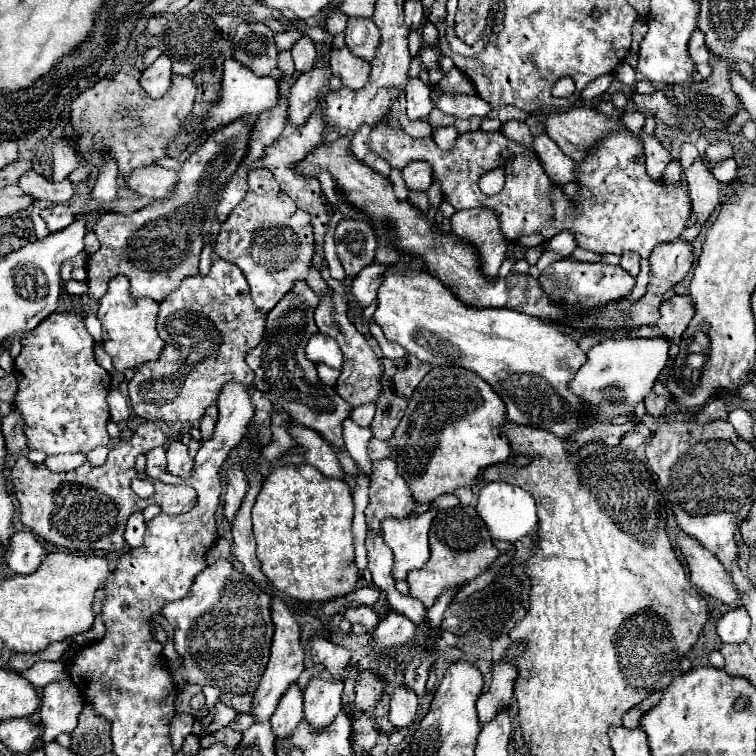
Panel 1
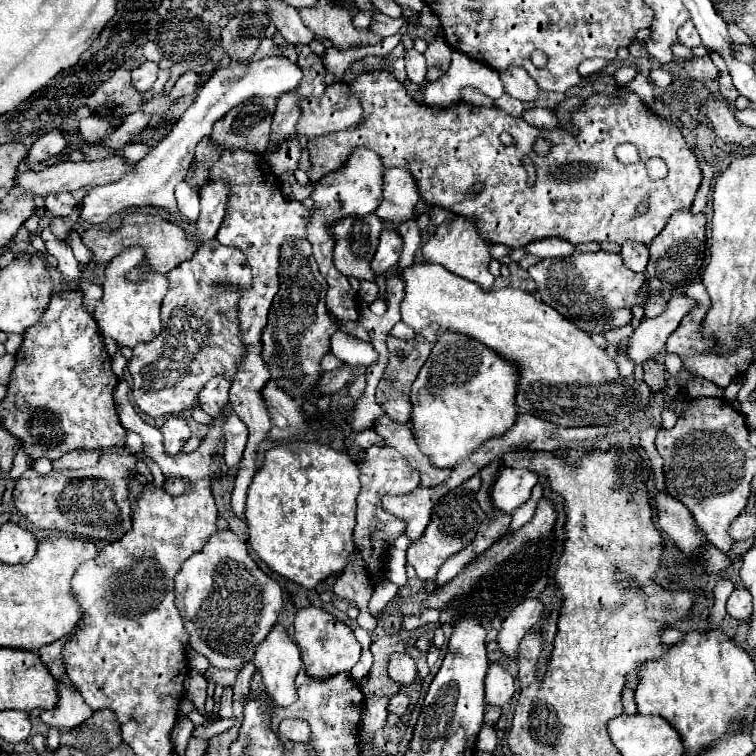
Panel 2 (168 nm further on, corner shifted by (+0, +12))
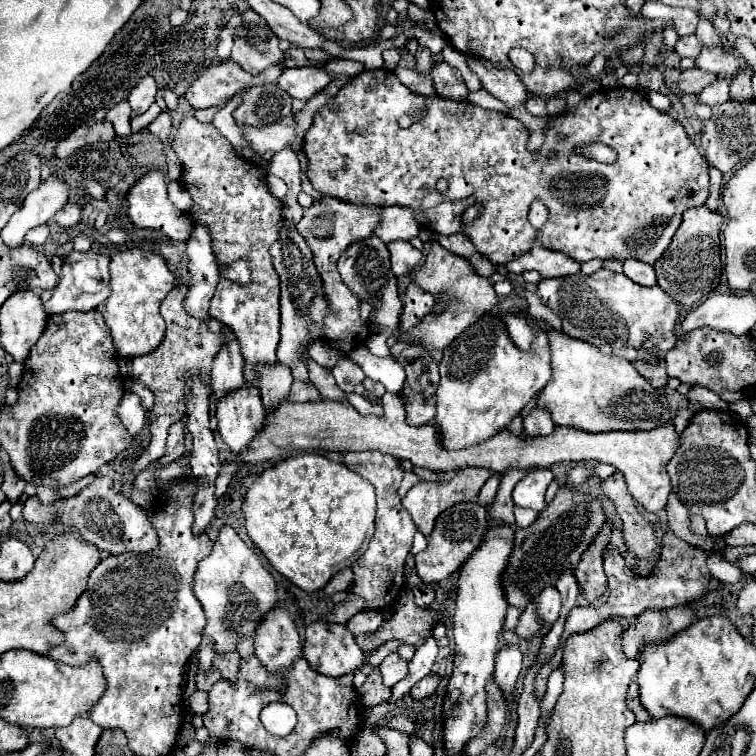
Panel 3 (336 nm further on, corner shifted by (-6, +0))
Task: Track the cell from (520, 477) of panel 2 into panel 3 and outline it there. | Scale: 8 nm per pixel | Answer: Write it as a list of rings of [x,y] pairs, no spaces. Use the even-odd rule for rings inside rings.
[[[535,470],[517,482],[513,490],[513,502],[519,508],[531,508],[541,512],[545,508],[545,490],[553,482],[551,470]]]

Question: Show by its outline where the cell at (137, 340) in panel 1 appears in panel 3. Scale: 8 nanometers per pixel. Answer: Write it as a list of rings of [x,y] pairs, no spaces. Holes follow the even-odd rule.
[[[141,248],[117,252],[111,258],[109,272],[111,272],[111,296],[97,310],[103,314],[105,324],[111,330],[117,354],[143,356],[147,352],[153,352],[163,342],[165,336],[165,324],[159,314],[159,306],[175,286],[173,274],[167,270],[167,264],[159,254]]]

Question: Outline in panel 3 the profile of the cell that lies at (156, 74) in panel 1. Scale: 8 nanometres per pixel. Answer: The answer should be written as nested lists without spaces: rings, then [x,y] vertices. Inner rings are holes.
[[[145,76],[129,94],[127,102],[131,106],[131,116],[143,114],[147,110],[147,106],[151,106],[155,102],[155,92],[157,92],[157,82],[151,76]]]

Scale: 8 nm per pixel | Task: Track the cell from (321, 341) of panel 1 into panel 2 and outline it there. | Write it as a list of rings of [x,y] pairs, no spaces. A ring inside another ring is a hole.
[[[337,330],[333,336],[331,336],[331,352],[347,362],[349,366],[373,366],[377,364],[379,360],[379,354],[377,350],[371,346],[371,342],[363,342],[359,338],[353,338],[349,336],[347,332],[341,332]]]

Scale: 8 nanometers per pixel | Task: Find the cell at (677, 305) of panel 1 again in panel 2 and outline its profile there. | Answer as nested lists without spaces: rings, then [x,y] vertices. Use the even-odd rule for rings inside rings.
[[[695,282],[695,284],[685,286],[683,292],[685,292],[685,296],[697,300],[699,304],[693,308],[693,312],[689,312],[689,314],[685,316],[685,320],[679,324],[677,332],[673,332],[673,334],[669,336],[669,340],[667,340],[667,344],[665,344],[665,352],[677,354],[677,356],[683,360],[683,366],[685,366],[687,372],[697,374],[697,376],[703,376],[703,378],[711,380],[713,384],[717,384],[719,388],[727,388],[735,376],[741,376],[741,374],[747,372],[749,364],[753,362],[753,350],[751,350],[751,346],[749,346],[747,342],[743,342],[735,352],[729,352],[729,354],[715,352],[715,350],[713,350],[713,348],[715,348],[713,338],[701,334],[701,324],[703,324],[703,320],[705,320],[707,310],[711,308],[711,300],[709,300],[709,294],[707,294],[705,286],[703,286],[701,282]]]

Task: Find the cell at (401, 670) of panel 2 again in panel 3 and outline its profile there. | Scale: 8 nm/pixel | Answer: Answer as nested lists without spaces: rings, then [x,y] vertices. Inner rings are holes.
[[[391,654],[387,656],[381,664],[381,676],[383,676],[383,684],[385,686],[395,686],[399,680],[403,680],[407,674],[409,674],[409,666],[405,660],[399,658],[399,654]]]

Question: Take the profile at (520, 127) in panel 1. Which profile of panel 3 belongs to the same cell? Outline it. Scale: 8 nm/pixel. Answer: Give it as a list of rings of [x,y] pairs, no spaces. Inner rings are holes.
[[[531,96],[531,98],[527,100],[525,108],[527,108],[527,112],[533,114],[533,116],[545,116],[545,114],[547,114],[547,112],[545,112],[545,100],[539,98],[539,96]]]

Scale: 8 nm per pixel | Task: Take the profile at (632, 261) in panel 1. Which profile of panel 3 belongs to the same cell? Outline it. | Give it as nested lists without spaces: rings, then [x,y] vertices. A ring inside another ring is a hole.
[[[625,260],[623,262],[623,274],[627,278],[631,278],[633,282],[641,284],[641,286],[655,286],[657,280],[655,280],[655,270],[653,266],[649,264],[643,264],[641,260]]]

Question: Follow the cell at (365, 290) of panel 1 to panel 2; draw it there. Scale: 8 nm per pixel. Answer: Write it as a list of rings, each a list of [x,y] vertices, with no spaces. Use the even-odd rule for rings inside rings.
[[[383,228],[379,248],[371,262],[371,268],[375,270],[375,274],[383,274],[389,268],[393,268],[399,262],[401,250],[403,250],[403,240],[401,240],[399,232],[393,228]]]

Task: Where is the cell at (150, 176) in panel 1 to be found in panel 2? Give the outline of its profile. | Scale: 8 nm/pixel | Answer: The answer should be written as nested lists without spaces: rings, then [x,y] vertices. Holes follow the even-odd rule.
[[[115,154],[105,160],[97,160],[97,162],[63,160],[53,166],[47,166],[45,170],[39,170],[39,172],[33,172],[33,170],[21,172],[17,176],[17,192],[33,192],[35,196],[47,196],[47,194],[55,194],[55,192],[75,192],[83,186],[99,186],[99,184],[109,184],[115,180],[121,180],[121,176],[125,176],[131,170],[133,170],[133,166],[127,166],[123,162],[123,158],[119,158]]]

